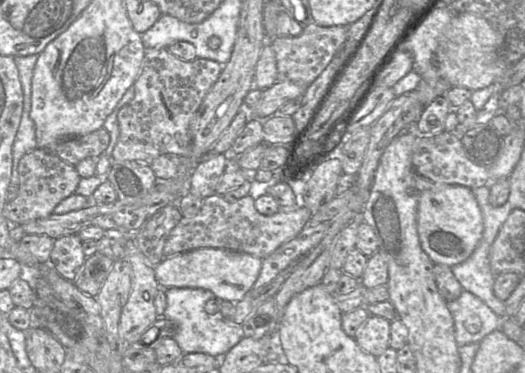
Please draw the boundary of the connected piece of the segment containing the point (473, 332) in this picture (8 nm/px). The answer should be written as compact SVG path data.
M463 289L460 296L447 302L453 320L458 347L479 343L486 335L501 329L501 321L481 299Z

